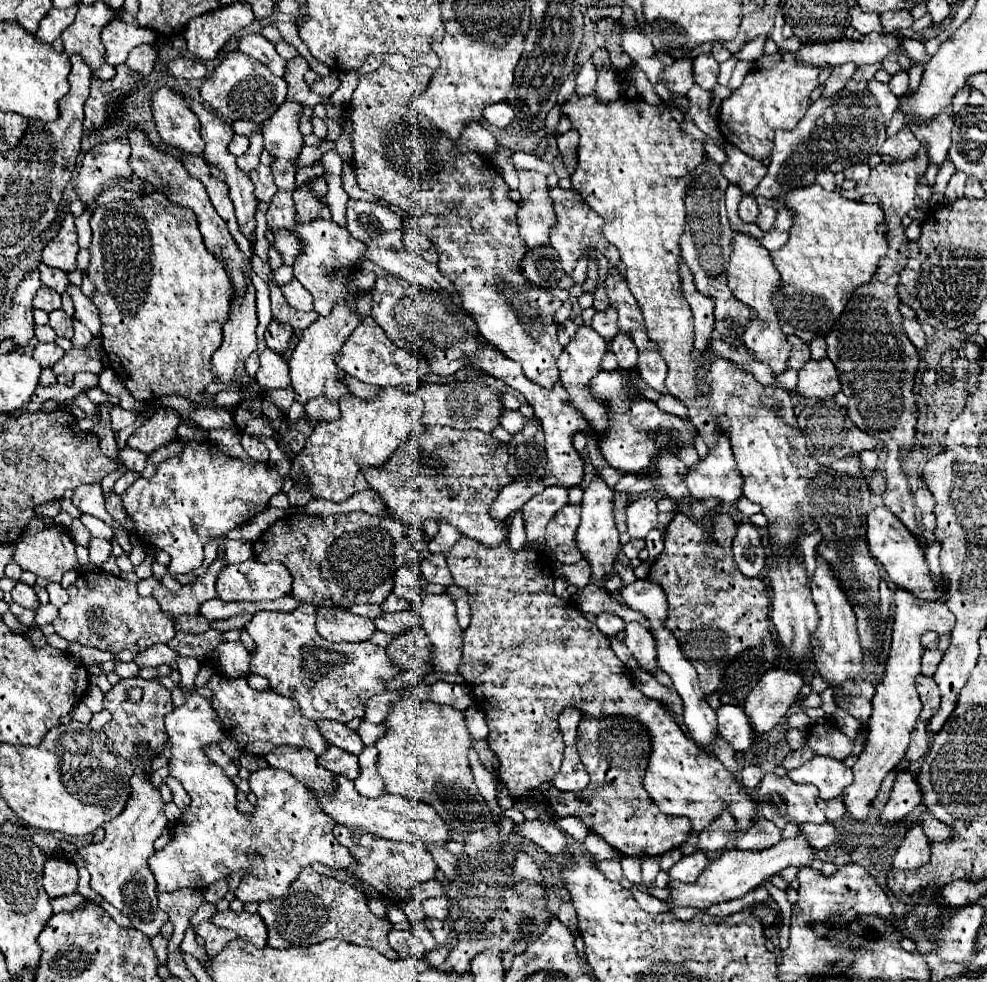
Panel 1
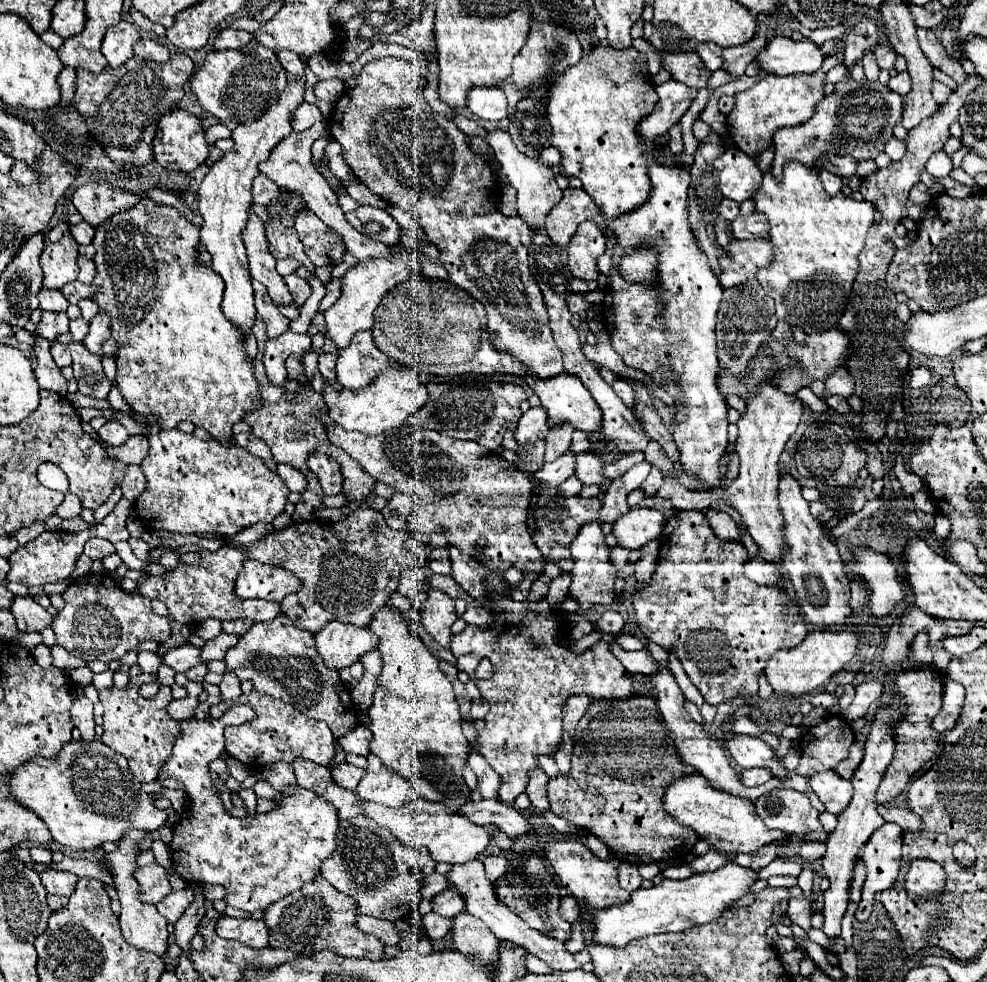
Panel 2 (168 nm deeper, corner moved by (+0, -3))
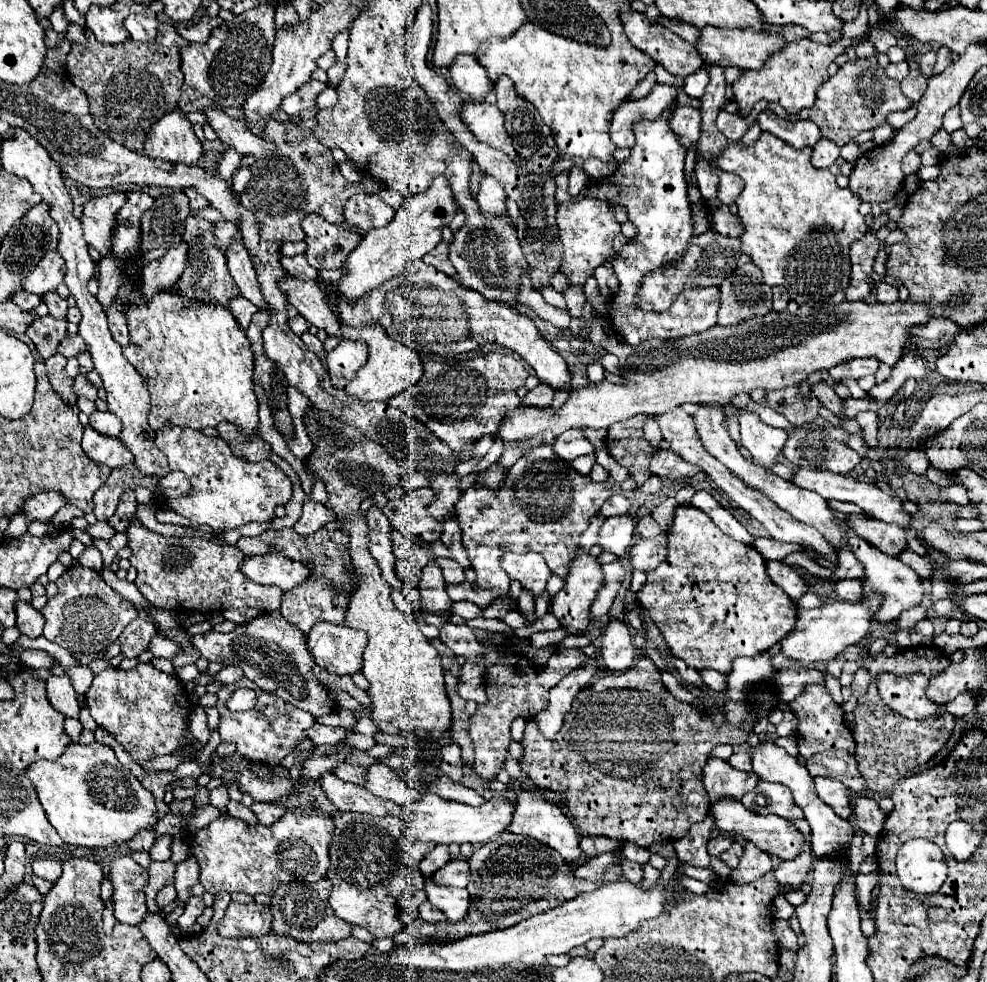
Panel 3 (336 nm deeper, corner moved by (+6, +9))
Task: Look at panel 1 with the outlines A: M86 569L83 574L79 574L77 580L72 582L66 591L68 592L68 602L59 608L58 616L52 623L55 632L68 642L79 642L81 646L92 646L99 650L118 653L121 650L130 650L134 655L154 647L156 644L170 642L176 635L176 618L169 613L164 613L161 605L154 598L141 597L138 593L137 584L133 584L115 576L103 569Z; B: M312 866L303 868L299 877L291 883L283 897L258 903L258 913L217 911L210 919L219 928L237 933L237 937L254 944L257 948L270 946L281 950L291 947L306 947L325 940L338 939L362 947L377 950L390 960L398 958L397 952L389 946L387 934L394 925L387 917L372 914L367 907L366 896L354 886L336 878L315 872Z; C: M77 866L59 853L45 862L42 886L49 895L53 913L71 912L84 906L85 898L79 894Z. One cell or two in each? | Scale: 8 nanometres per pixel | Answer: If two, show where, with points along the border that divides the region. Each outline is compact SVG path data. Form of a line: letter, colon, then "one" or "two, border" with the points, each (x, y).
A: one
B: two, border (258, 913), (267, 931), (267, 945)
C: two, border (77, 891), (63, 895), (50, 899)

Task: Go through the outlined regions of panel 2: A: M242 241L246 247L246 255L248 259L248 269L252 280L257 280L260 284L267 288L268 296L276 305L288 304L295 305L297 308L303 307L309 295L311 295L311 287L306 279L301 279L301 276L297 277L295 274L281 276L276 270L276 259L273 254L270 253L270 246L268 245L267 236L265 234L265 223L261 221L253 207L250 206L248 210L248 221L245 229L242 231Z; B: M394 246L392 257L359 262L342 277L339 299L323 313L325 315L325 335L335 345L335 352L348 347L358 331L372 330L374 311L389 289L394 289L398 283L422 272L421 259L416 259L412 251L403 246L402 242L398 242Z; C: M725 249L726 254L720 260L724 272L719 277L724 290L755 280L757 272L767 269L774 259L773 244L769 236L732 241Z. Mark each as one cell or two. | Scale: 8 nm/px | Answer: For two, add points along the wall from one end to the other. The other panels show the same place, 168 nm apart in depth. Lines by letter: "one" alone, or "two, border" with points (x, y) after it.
A: two, border (284, 276), (283, 279), (293, 299), (293, 304)
B: one
C: one

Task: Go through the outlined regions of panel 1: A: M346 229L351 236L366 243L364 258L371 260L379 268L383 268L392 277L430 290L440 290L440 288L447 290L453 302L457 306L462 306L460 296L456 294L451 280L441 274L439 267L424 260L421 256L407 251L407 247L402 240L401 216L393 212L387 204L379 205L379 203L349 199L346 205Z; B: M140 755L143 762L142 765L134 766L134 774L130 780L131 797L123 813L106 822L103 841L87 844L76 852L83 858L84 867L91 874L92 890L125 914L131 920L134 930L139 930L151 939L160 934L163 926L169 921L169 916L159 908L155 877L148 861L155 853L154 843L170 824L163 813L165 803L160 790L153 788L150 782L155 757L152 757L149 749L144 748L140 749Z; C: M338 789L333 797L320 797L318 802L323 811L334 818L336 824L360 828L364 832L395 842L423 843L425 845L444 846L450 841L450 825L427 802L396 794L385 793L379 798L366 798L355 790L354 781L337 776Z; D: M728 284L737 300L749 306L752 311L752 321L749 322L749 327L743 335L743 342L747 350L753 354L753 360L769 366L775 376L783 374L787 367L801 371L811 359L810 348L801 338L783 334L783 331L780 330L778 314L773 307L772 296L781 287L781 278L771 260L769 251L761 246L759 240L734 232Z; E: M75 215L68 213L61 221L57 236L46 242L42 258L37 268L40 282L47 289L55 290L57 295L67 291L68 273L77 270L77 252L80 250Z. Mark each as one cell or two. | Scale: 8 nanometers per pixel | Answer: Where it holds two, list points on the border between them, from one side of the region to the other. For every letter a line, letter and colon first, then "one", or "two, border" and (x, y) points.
A: two, border (401, 229), (392, 229), (365, 242)
B: one
C: one
D: two, border (786, 335), (785, 338), (790, 347), (787, 361), (788, 366)
E: two, border (41, 262), (54, 268), (67, 273)

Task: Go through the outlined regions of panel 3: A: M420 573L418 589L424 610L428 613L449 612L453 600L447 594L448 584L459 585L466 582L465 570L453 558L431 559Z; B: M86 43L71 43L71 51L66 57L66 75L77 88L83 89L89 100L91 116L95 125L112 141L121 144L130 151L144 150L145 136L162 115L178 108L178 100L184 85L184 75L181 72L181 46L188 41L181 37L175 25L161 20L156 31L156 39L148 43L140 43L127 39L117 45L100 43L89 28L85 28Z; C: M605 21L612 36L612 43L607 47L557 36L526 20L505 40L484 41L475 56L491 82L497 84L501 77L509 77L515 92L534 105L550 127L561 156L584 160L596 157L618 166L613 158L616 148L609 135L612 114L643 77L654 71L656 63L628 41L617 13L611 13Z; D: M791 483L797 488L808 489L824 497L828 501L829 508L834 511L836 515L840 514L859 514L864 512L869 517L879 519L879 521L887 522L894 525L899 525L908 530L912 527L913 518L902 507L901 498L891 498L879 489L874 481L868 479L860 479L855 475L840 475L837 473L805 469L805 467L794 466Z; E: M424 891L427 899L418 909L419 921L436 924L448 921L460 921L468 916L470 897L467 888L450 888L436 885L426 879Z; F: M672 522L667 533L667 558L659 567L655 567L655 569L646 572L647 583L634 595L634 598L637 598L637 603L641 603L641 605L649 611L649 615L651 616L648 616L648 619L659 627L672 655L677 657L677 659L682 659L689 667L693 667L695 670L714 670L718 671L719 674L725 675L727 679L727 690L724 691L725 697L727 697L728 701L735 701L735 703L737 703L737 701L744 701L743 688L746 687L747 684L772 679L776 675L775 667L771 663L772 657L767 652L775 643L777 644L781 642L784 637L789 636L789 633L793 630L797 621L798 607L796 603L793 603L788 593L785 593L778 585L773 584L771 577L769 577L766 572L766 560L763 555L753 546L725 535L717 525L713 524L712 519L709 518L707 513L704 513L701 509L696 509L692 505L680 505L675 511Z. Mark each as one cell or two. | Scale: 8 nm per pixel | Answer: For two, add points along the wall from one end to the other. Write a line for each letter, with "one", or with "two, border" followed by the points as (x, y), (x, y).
A: two, border (433, 558), (440, 567), (444, 581), (447, 584)
B: one
C: one
D: two, border (828, 501), (838, 499), (853, 502), (862, 511)
E: two, border (427, 900), (436, 906), (446, 919)
F: two, border (767, 651), (764, 650), (754, 656), (738, 656), (732, 662), (726, 676)

